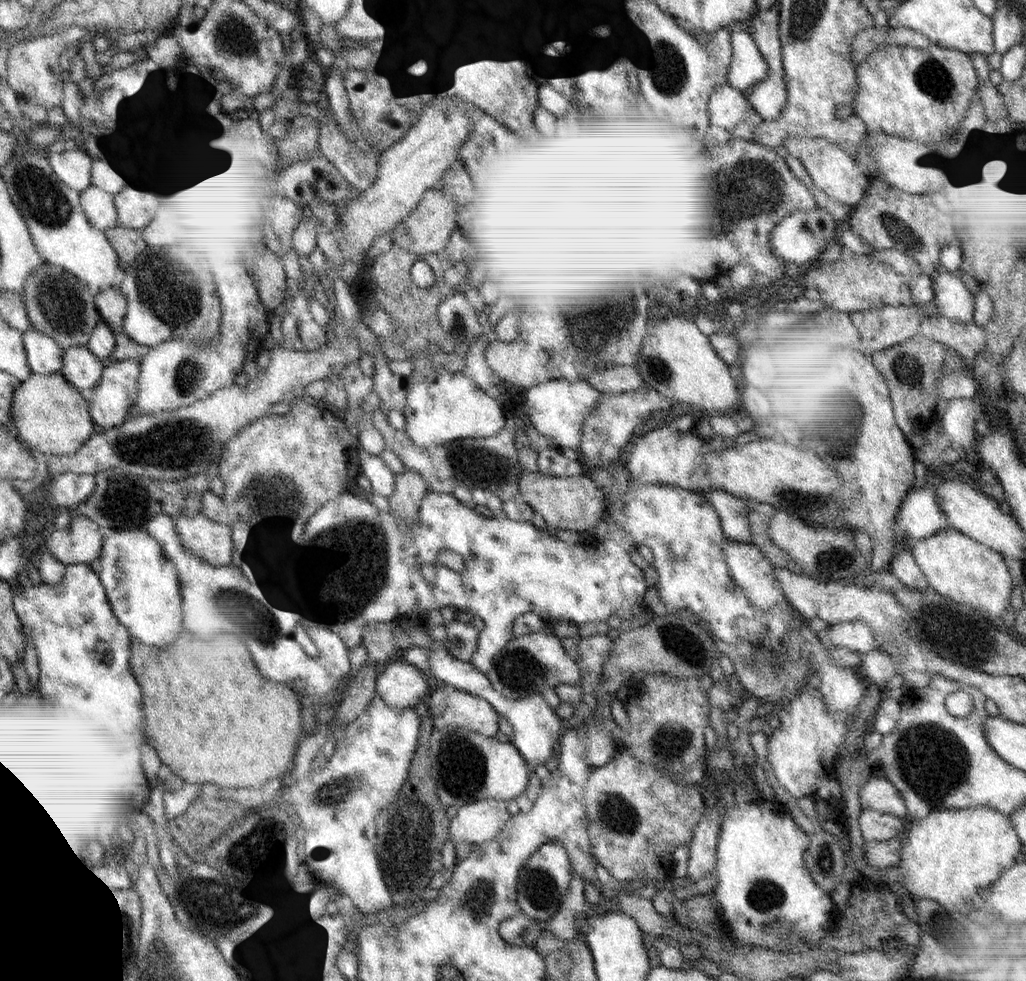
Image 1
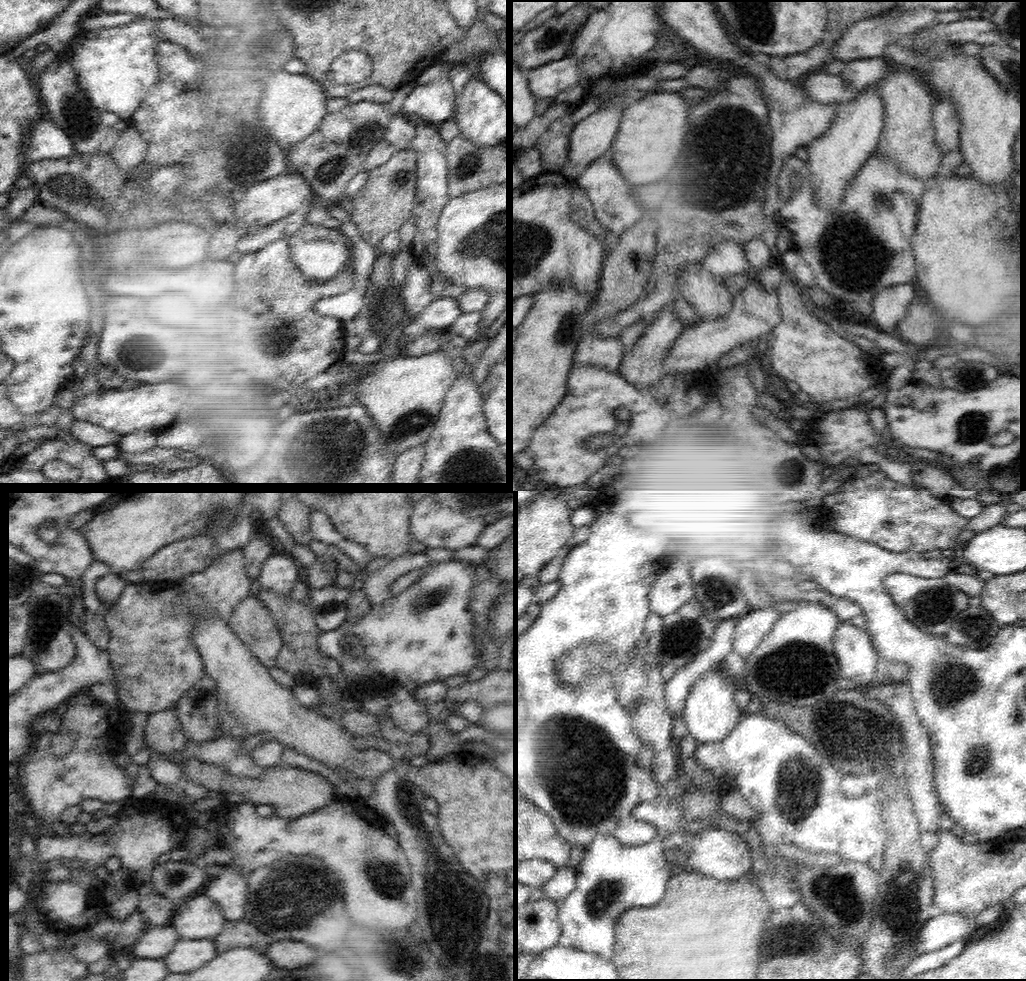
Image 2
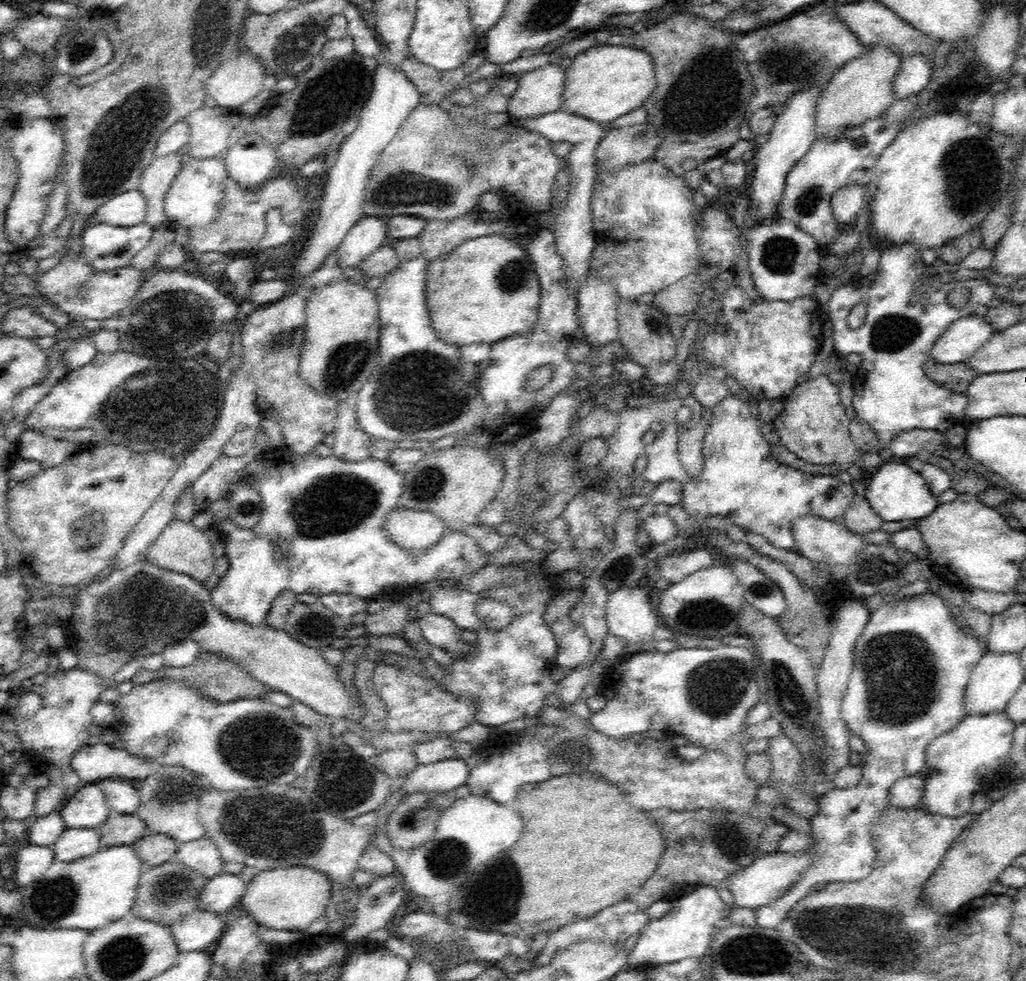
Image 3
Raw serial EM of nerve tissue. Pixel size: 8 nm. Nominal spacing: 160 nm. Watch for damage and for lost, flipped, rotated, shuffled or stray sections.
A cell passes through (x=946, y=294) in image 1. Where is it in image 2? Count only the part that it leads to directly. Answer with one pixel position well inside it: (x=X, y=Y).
(x=437, y=101)

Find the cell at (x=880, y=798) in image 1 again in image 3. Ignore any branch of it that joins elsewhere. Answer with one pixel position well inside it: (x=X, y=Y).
(x=847, y=202)

